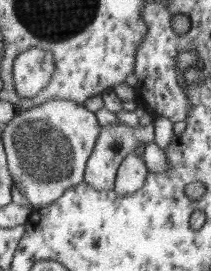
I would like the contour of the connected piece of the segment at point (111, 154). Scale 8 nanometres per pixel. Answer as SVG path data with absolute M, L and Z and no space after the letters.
M154 123L130 127L125 124L102 126L101 135L90 156L89 167L86 168L85 183L97 190L111 190L116 187L118 168L124 163L124 159L130 151L135 151L142 143L148 144L154 141Z

